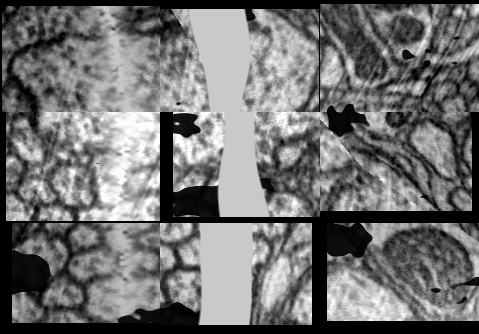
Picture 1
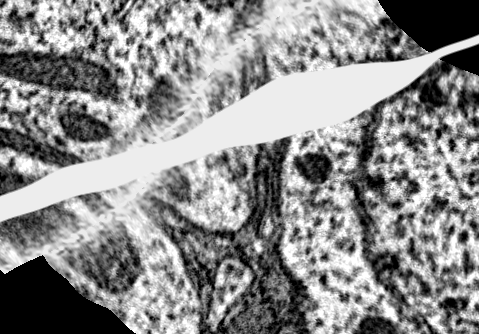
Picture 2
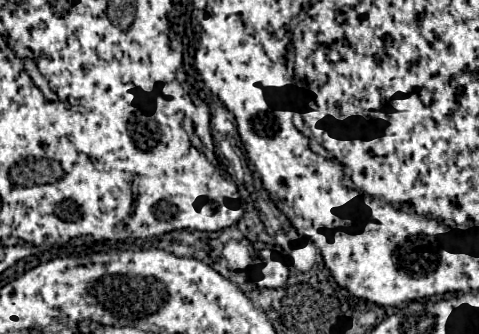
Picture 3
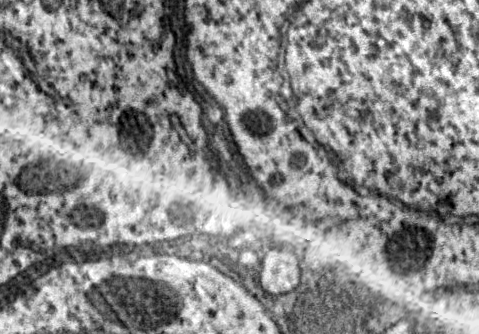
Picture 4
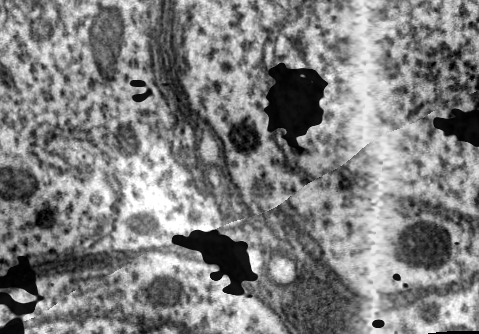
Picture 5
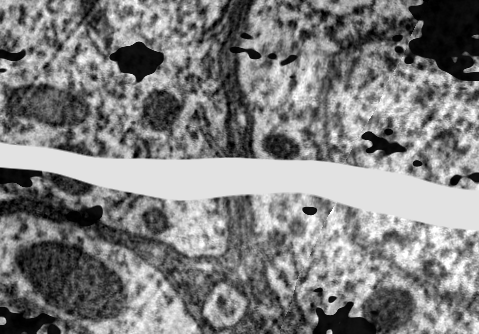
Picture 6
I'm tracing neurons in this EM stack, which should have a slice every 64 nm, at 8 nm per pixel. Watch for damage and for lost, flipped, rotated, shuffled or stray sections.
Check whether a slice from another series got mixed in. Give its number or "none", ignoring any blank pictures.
1

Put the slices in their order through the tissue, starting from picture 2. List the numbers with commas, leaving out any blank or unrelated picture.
2, 6, 4, 3, 5

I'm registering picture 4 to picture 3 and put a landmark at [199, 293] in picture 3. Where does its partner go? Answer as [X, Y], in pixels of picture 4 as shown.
[210, 297]

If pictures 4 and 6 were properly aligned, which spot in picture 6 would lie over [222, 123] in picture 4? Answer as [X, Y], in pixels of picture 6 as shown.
[243, 132]

